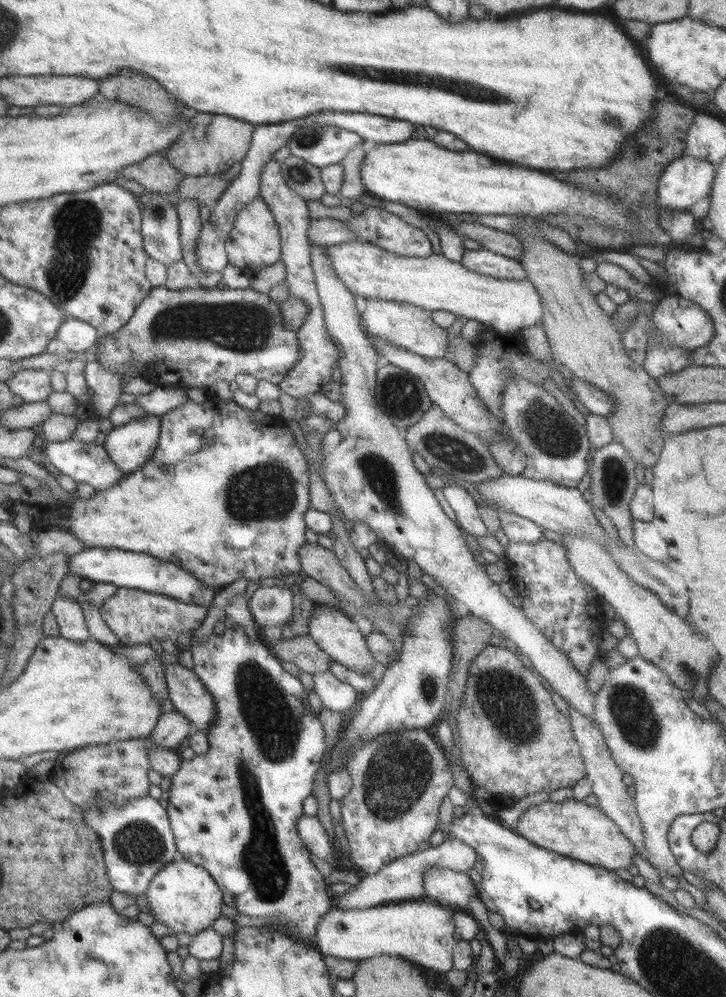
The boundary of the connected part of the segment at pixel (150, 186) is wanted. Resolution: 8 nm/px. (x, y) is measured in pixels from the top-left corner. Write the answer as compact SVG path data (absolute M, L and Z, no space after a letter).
M150 153L144 160L129 164L121 170L121 177L142 184L147 193L173 197L177 184L185 174L174 168L160 153Z

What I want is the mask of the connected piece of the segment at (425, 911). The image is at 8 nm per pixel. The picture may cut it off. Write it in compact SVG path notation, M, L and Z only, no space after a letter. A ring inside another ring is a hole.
M422 897L416 900L388 903L364 910L340 910L333 907L320 918L316 928L317 950L324 956L344 960L366 960L389 954L416 963L425 970L447 973L453 968L455 942L453 916L463 912L456 907L444 908L438 902Z

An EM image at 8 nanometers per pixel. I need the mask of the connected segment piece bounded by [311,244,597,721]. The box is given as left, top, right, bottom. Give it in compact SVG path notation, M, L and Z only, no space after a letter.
M311 244L311 263L315 274L315 283L323 308L326 328L335 340L339 348L341 357L339 366L341 368L341 404L346 409L346 415L339 422L334 422L332 429L324 434L324 444L321 448L322 466L321 479L325 482L328 490L333 496L333 502L339 506L345 518L352 522L365 522L368 529L378 537L377 543L384 546L390 553L399 553L407 560L414 560L418 566L432 576L434 580L450 596L458 602L462 602L470 615L489 622L495 630L505 640L511 640L517 649L526 654L531 660L532 670L542 679L550 689L554 689L564 698L564 700L580 714L595 718L595 702L597 693L593 693L588 688L586 678L580 675L576 668L572 668L572 661L559 648L556 648L549 638L525 615L522 608L518 608L501 591L500 584L492 581L486 573L485 566L482 566L472 550L466 544L465 533L458 527L458 523L452 521L434 495L434 490L430 488L425 474L419 472L414 466L412 450L407 441L390 416L379 409L376 401L377 369L381 364L381 359L376 349L371 343L362 322L362 317L356 309L356 296L345 288L342 281L334 274L332 267L329 266L329 258L325 255L326 246Z

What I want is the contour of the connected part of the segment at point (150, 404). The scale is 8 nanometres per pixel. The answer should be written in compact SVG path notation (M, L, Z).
M159 385L152 392L136 397L138 404L149 415L164 415L188 402L188 392L175 385Z

